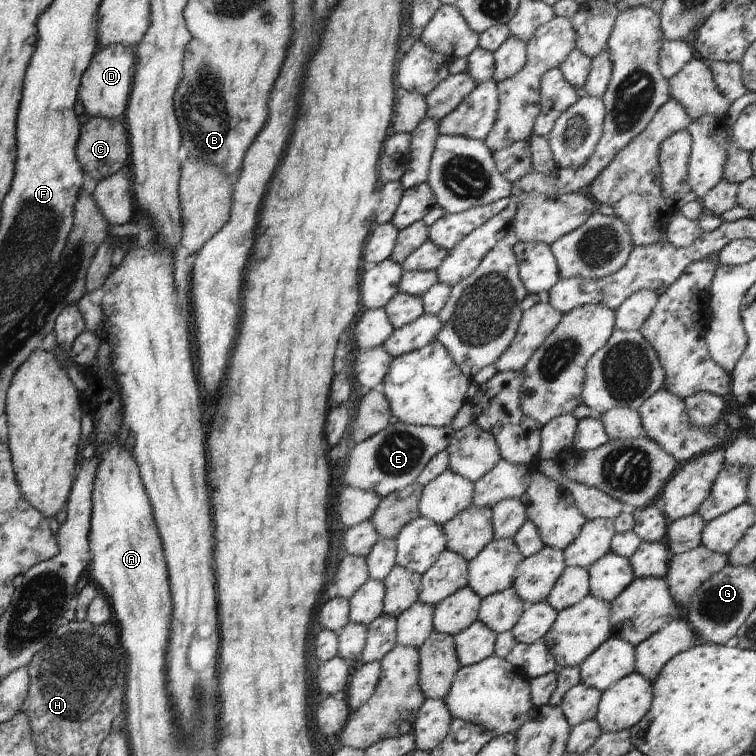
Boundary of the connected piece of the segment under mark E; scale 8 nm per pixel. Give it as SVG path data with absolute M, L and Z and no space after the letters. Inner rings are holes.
M392 421L388 428L352 448L344 481L350 488L378 494L381 499L416 483L418 474L439 452L446 451L454 434L450 427L416 426Z

